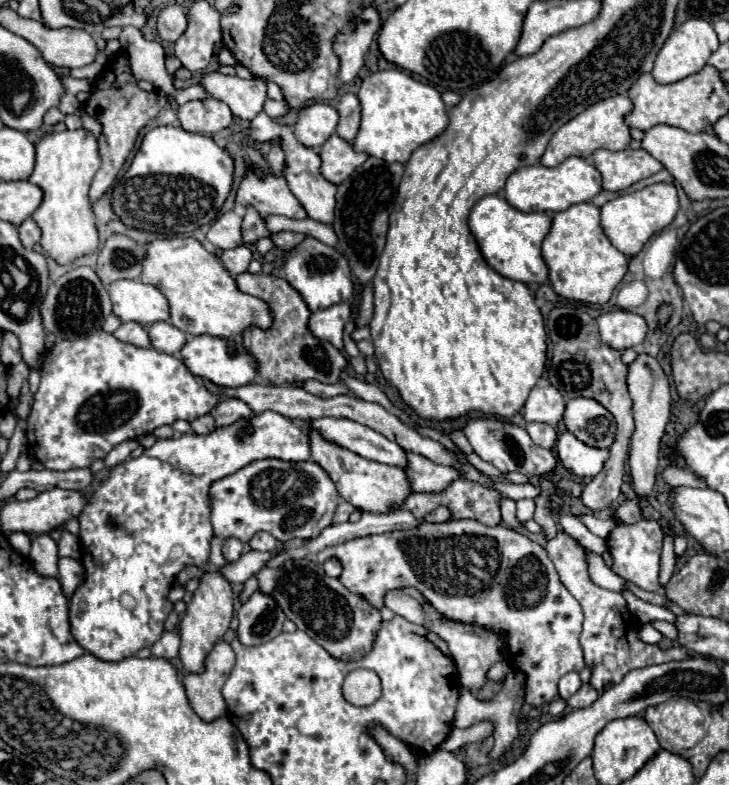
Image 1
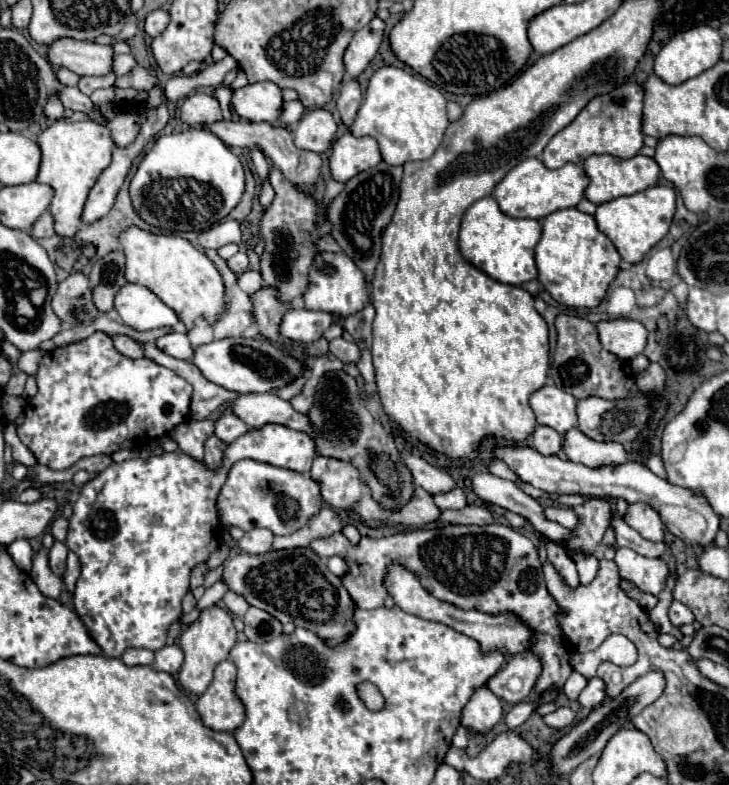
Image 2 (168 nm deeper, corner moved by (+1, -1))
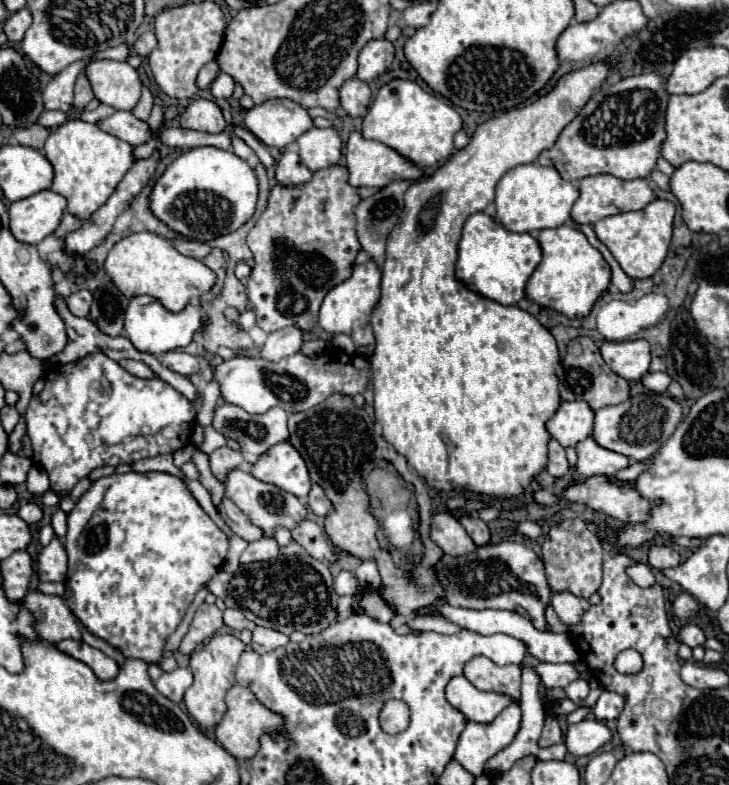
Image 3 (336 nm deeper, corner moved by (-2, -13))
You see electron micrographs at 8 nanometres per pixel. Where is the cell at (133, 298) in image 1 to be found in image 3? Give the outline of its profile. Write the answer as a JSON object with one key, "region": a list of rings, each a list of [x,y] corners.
{"region":[[[136,296],[130,300],[124,314],[126,336],[138,350],[150,352],[150,354],[160,354],[160,352],[168,352],[190,344],[192,334],[198,330],[198,326],[200,326],[200,306],[194,306],[194,304],[188,304],[182,312],[172,314],[166,308],[162,308],[162,304],[154,298]]]}

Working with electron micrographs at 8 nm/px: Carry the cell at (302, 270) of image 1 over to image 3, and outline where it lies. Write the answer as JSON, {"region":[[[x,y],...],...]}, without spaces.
{"region":[[[370,260],[368,266],[360,264],[360,266],[352,266],[352,276],[344,282],[340,282],[338,286],[334,286],[322,306],[320,306],[320,314],[318,314],[318,326],[324,328],[330,334],[348,334],[352,336],[356,346],[368,346],[370,352],[374,350],[374,334],[372,334],[372,324],[370,324],[370,316],[372,310],[376,308],[380,300],[380,270],[378,266],[374,266],[374,262]]]}

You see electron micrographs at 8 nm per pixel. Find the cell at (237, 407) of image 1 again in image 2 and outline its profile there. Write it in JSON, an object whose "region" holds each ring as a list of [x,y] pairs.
{"region":[[[225,410],[221,412],[219,420],[217,420],[217,426],[215,426],[215,436],[225,442],[225,444],[231,444],[235,438],[243,436],[247,432],[247,424],[239,418],[235,418],[235,414],[231,410]]]}

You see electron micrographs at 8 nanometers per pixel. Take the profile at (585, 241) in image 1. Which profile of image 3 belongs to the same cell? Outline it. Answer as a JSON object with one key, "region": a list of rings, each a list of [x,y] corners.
{"region":[[[572,226],[546,228],[538,234],[538,242],[542,248],[542,262],[528,280],[526,298],[568,318],[586,318],[612,280],[608,262],[588,238]]]}

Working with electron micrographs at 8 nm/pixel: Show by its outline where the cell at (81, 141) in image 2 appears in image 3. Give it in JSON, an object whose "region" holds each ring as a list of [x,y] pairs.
{"region":[[[70,120],[52,130],[46,140],[44,154],[54,168],[54,182],[50,190],[64,196],[68,202],[66,212],[82,222],[110,198],[126,170],[134,164],[132,146],[128,142],[122,142],[120,138],[102,132],[96,124],[82,120]]]}

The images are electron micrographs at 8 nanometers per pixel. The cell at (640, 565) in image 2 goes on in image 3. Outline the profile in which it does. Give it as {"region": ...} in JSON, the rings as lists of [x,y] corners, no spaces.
{"region":[[[642,562],[632,564],[632,566],[626,568],[626,574],[628,574],[630,580],[632,580],[634,584],[638,584],[640,588],[650,588],[650,586],[656,584],[656,578],[654,578],[654,574],[652,574],[652,570],[650,570],[648,564],[642,564]]]}

